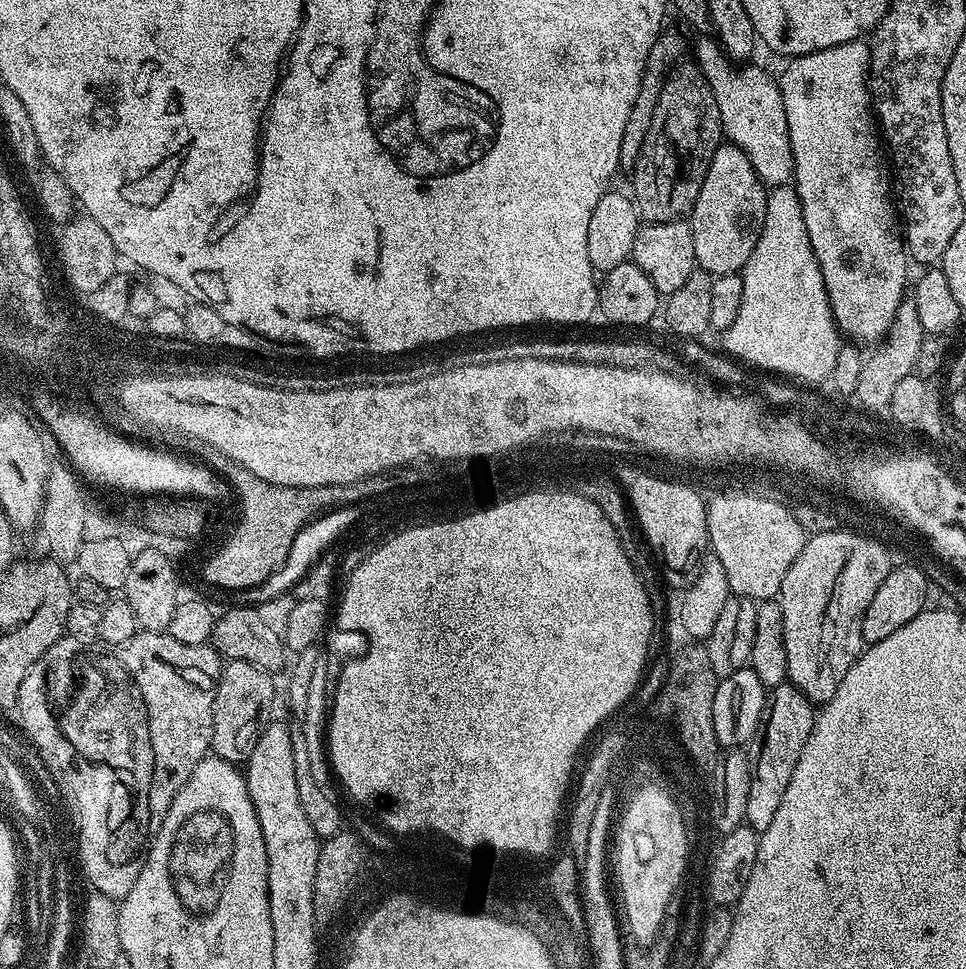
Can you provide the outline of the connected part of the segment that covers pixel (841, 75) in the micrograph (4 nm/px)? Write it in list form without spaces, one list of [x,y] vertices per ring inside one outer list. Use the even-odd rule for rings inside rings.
[[[863,39],[842,42],[842,46],[830,46],[826,50],[818,50],[805,56],[793,56],[785,64],[788,65],[785,66],[784,73],[779,73],[778,83],[782,94],[782,106],[786,106],[786,126],[790,126],[790,150],[794,150],[794,166],[796,167],[794,187],[801,200],[802,218],[806,218],[806,234],[810,234],[810,246],[814,250],[814,258],[818,258],[818,266],[822,270],[822,282],[826,286],[826,294],[832,307],[832,316],[836,320],[837,329],[849,341],[874,340],[873,342],[880,342],[894,322],[895,312],[906,299],[906,289],[910,284],[910,276],[908,280],[910,257],[906,251],[906,241],[898,227],[898,208],[894,203],[894,180],[890,175],[889,165],[886,163],[885,153],[884,156],[880,153],[882,136],[878,131],[878,121],[874,115],[870,95],[869,45]]]

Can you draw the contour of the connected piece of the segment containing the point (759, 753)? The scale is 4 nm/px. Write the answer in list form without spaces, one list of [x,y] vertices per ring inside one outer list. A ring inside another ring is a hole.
[[[790,682],[771,689],[767,697],[758,735],[750,748],[752,762],[750,794],[746,794],[746,810],[744,811],[747,827],[753,828],[757,834],[764,832],[766,826],[774,822],[774,814],[778,811],[782,797],[786,794],[786,786],[790,786],[794,766],[798,766],[798,758],[802,758],[806,738],[810,738],[810,730],[814,730],[816,713],[817,709],[812,701],[808,700],[806,694],[802,694],[802,690],[798,690]]]

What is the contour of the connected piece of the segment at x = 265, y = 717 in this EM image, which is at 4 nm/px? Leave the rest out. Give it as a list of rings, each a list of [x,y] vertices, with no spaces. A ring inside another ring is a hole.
[[[227,661],[220,673],[220,681],[216,683],[216,697],[212,713],[214,714],[214,734],[211,751],[226,762],[237,766],[247,765],[254,746],[258,746],[258,738],[262,730],[273,723],[272,707],[276,704],[276,688],[272,685],[273,677],[250,662]]]

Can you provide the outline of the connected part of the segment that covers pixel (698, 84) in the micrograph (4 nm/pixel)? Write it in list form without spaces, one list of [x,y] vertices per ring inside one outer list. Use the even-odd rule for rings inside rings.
[[[692,62],[675,65],[664,77],[642,154],[630,172],[630,192],[643,221],[674,221],[691,213],[723,136],[718,102],[714,102],[714,90],[710,90],[703,72]]]

